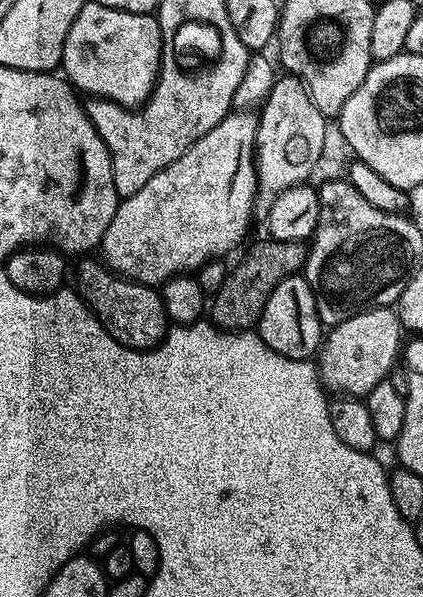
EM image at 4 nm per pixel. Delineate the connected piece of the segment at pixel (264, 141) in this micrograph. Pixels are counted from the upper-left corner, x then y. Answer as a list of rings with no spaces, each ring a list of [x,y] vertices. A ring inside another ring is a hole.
[[[292,74],[275,77],[272,92],[257,115],[254,167],[258,173],[258,194],[273,200],[288,188],[303,185],[324,156],[327,115],[316,108],[306,85]]]

